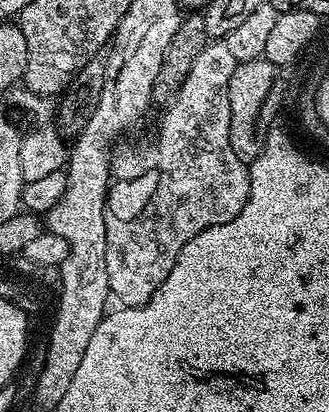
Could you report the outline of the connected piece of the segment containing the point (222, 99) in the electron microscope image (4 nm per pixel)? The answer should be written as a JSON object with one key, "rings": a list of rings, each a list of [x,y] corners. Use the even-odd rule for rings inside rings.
{"rings":[[[210,42],[195,58],[181,88],[164,105],[161,125],[153,144],[142,152],[129,148],[116,153],[111,176],[116,181],[109,189],[108,208],[105,214],[105,257],[107,258],[107,282],[112,299],[126,308],[138,308],[153,297],[155,290],[171,274],[177,255],[203,230],[231,222],[249,201],[249,169],[246,161],[235,154],[231,146],[231,102],[229,83],[235,74],[238,60],[227,50],[224,42]],[[148,176],[157,176],[149,188]]]}

